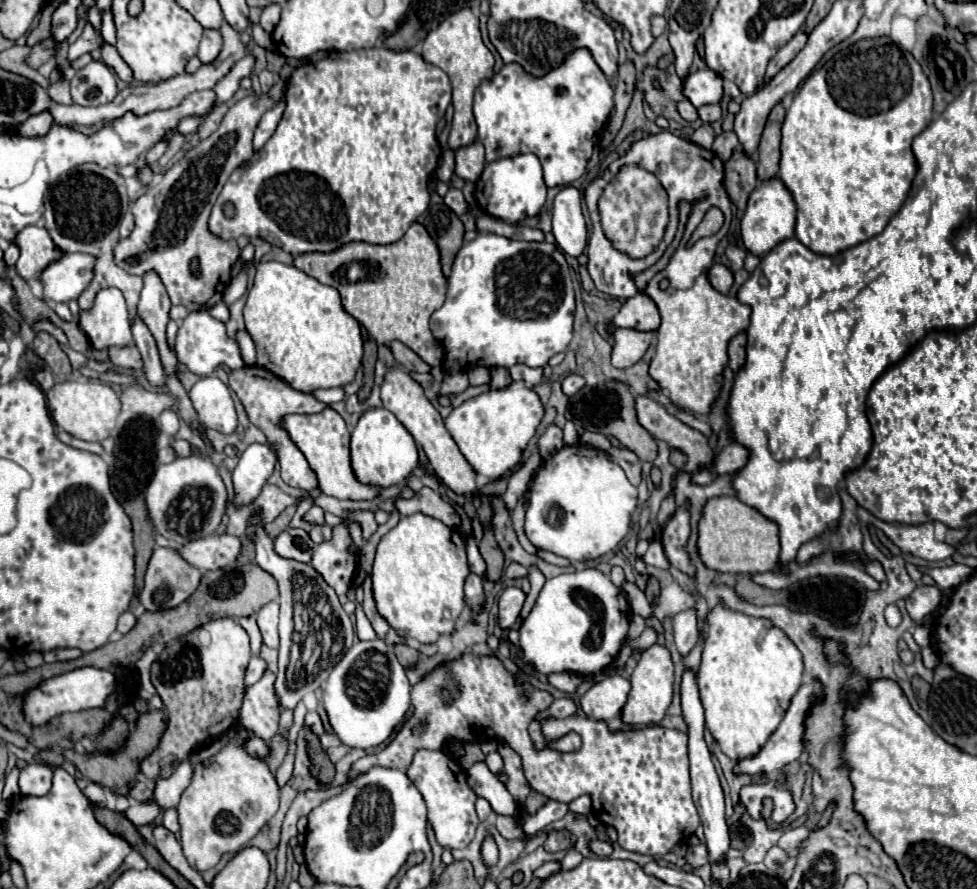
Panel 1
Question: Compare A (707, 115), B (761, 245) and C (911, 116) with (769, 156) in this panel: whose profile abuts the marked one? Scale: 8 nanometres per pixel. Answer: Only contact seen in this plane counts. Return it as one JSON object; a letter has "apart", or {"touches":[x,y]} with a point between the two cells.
{"A":"apart","B":{"touches":[768,180]},"C":{"touches":[780,141]}}

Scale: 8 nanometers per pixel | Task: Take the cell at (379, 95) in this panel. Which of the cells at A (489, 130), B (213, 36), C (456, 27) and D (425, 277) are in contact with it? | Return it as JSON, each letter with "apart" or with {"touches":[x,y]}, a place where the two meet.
{"A":"apart","B":"apart","C":{"touches":[441,70]},"D":{"touches":[356,241]}}

